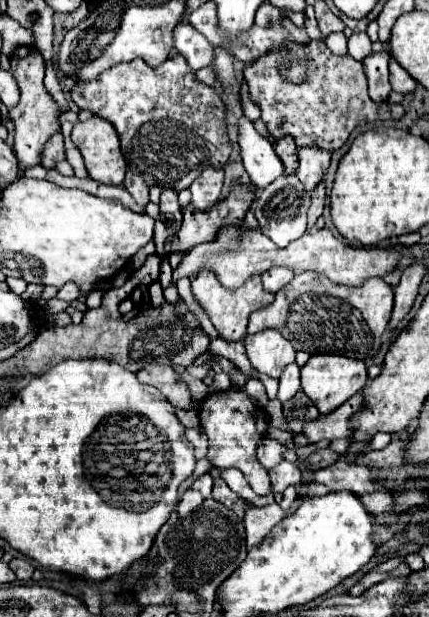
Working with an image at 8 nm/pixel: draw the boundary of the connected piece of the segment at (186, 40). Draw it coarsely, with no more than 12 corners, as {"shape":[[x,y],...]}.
{"shape":[[187,21],[175,27],[175,49],[193,71],[213,63],[213,45]]}

